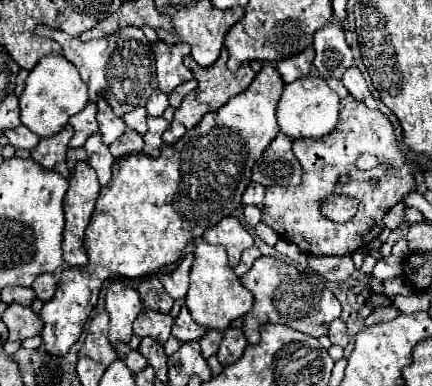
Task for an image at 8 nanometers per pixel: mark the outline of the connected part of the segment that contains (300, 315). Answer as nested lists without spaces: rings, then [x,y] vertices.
[[[259,257],[251,267],[251,271],[241,277],[241,283],[255,297],[255,305],[243,323],[243,333],[249,343],[259,341],[259,329],[265,323],[285,323],[291,329],[301,331],[305,335],[321,337],[327,335],[329,323],[341,315],[339,301],[323,285],[319,277],[311,273],[303,273],[295,265],[273,257]]]

